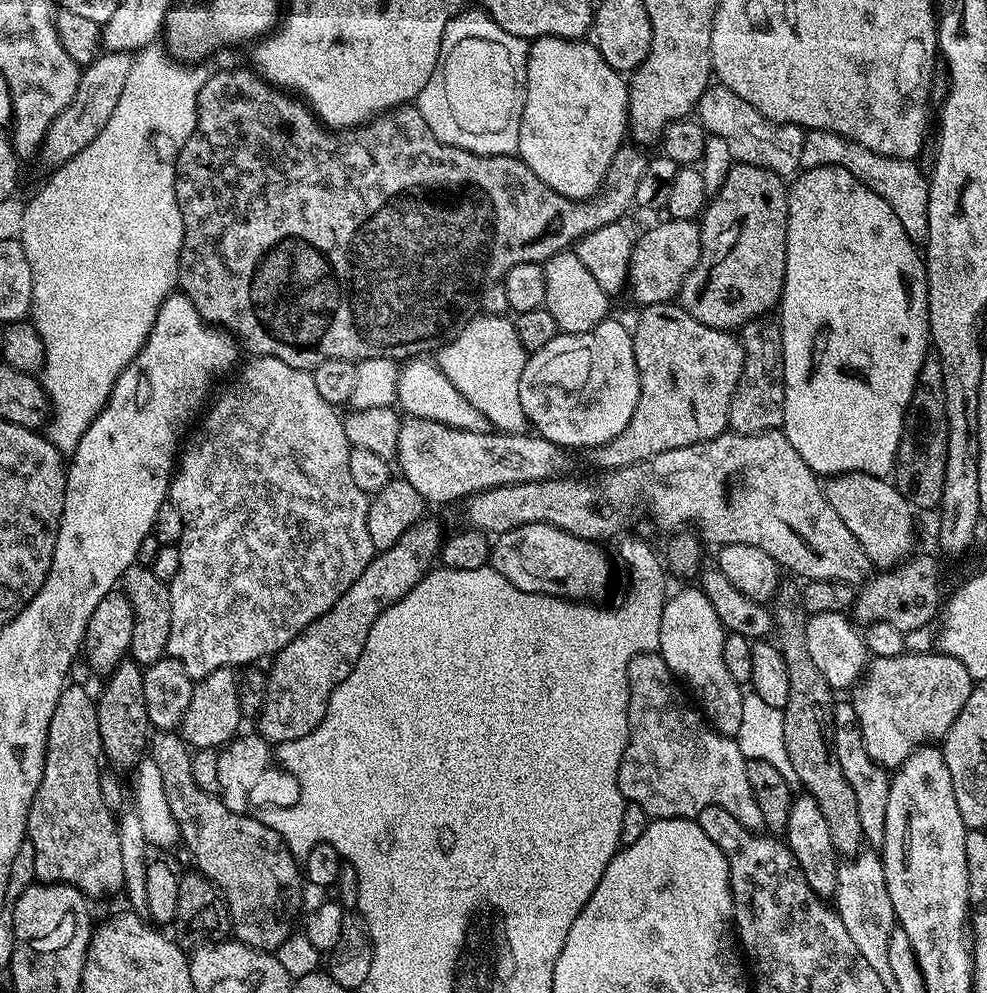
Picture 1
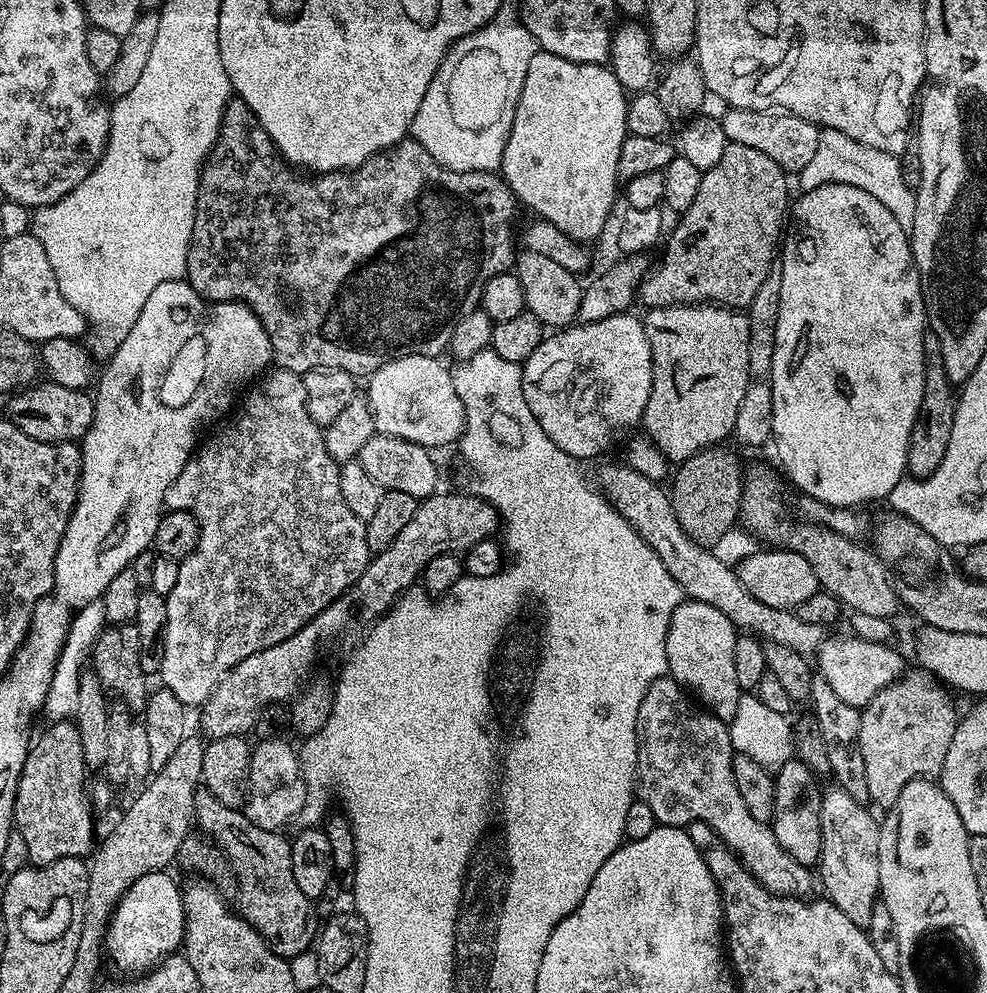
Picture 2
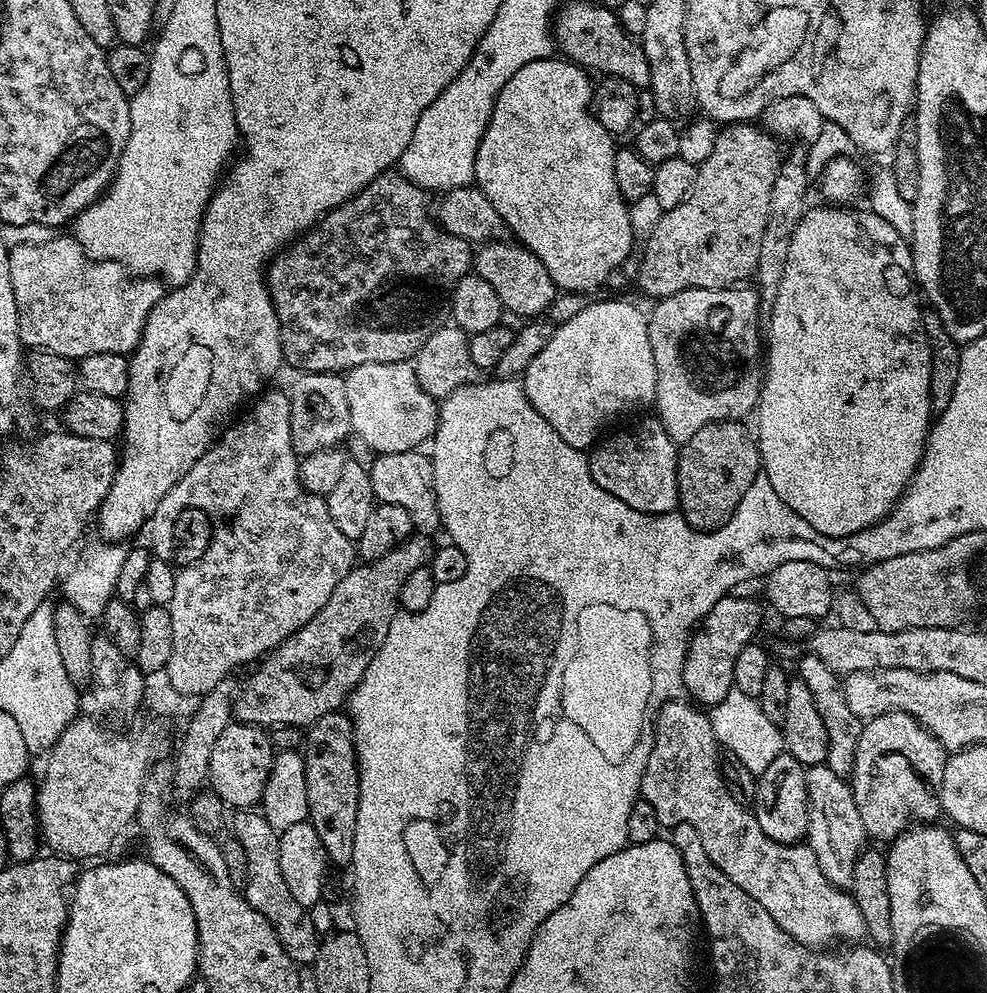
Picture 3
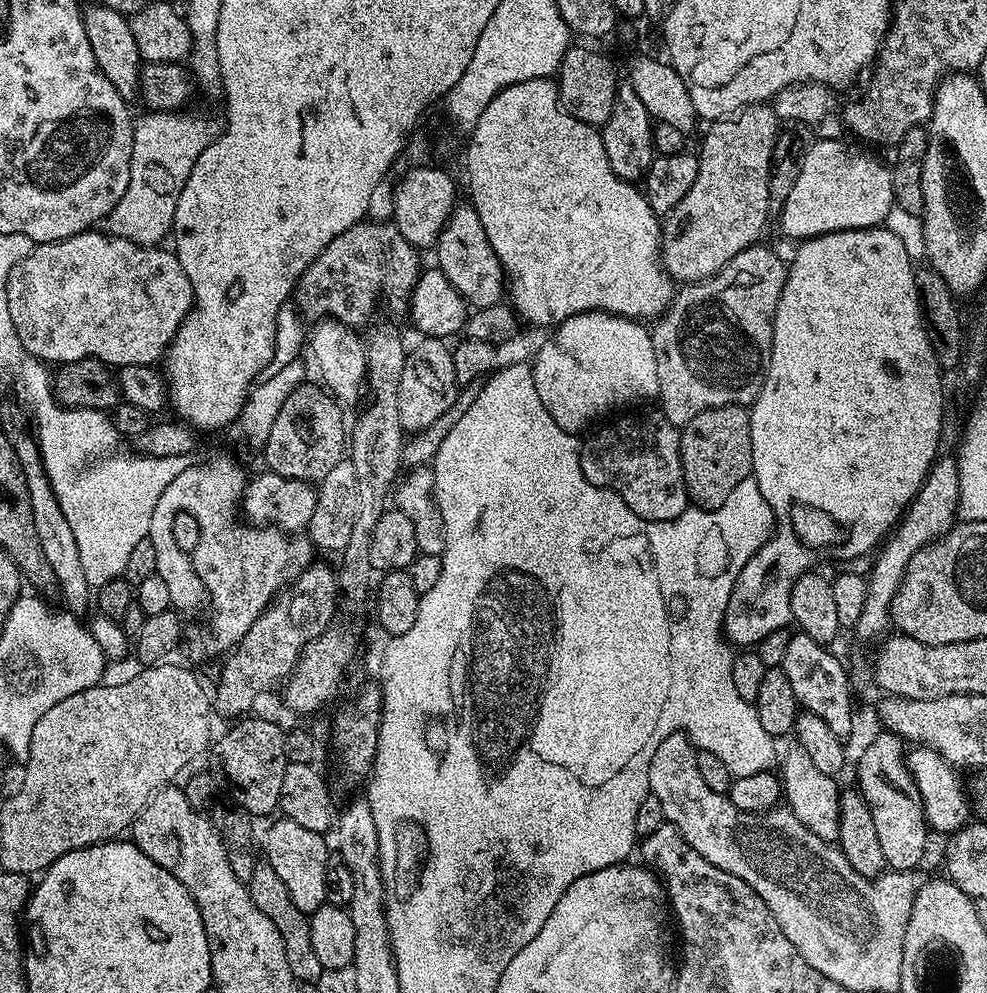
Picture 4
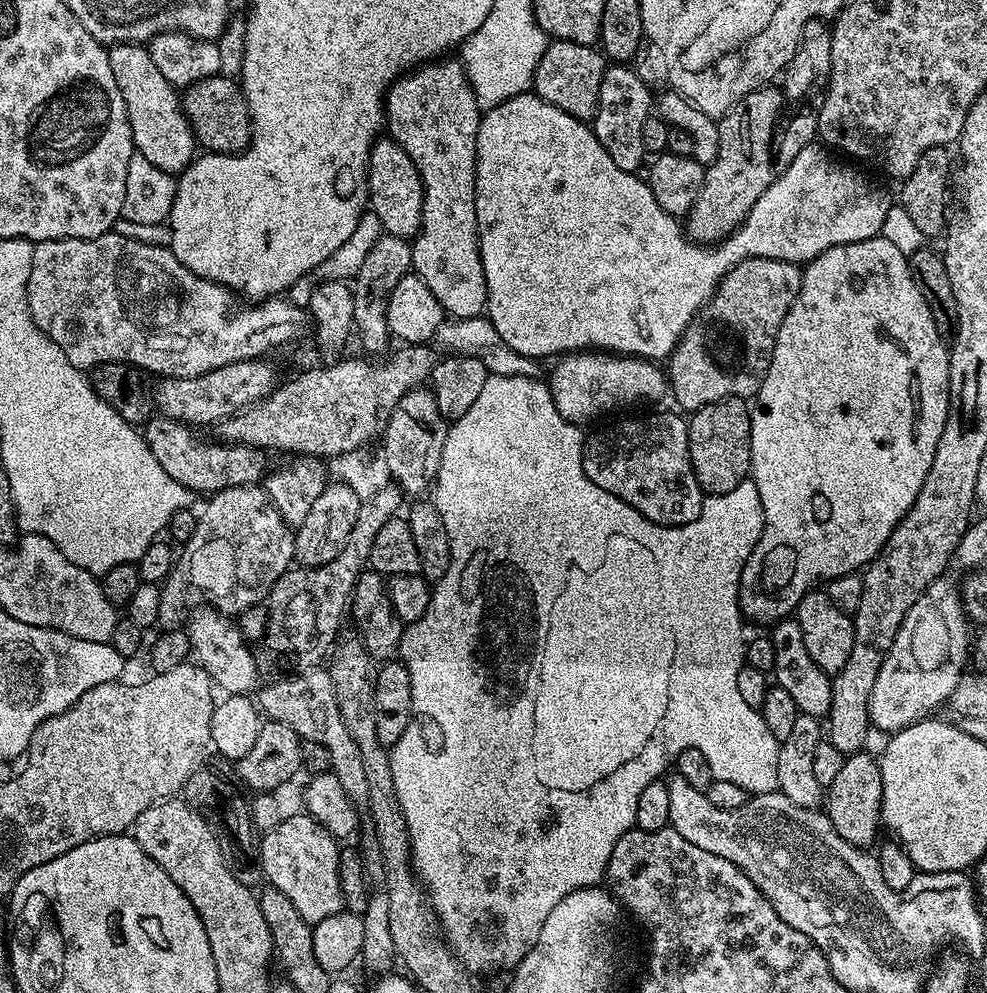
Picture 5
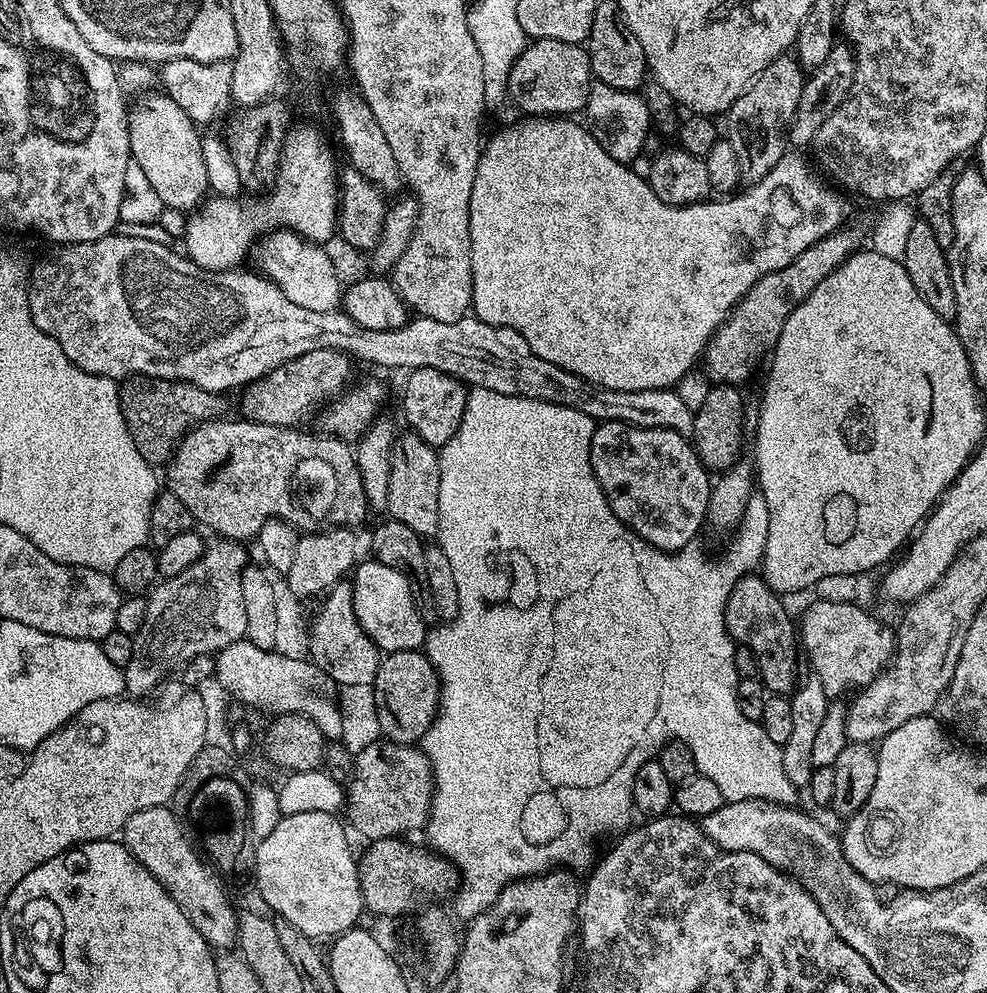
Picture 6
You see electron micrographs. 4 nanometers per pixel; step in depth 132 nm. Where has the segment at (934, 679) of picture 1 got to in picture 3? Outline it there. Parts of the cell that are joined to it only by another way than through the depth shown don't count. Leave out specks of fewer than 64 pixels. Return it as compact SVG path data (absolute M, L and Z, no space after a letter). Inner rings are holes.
M890 712L869 719L858 738L856 765L850 777L858 814L871 839L891 842L913 822L932 822L941 815L940 791L946 749L908 713Z

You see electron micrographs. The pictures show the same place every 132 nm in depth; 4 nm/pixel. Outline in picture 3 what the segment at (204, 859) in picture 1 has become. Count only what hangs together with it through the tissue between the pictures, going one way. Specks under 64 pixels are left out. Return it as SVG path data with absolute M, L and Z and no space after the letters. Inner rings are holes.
M236 810L231 813L230 823L232 833L238 838L242 850L246 850L246 866L248 877L242 885L242 895L266 922L270 922L272 929L278 934L286 954L297 966L311 966L316 963L318 950L322 939L317 932L309 916L309 909L302 906L290 895L286 887L286 878L282 878L282 866L278 863L278 846L280 845L280 833L266 822L263 811L260 810Z

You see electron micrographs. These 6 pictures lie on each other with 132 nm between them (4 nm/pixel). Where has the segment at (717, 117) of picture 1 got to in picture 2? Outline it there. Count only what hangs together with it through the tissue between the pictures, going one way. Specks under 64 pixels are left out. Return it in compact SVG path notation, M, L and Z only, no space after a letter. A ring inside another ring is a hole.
M729 107L727 111L728 113L719 117L727 140L734 144L751 146L754 150L762 150L762 154L770 154L770 158L774 158L774 162L778 162L785 173L799 174L802 166L807 166L810 157L816 152L820 128L806 118L798 118L792 112L779 110L763 112Z

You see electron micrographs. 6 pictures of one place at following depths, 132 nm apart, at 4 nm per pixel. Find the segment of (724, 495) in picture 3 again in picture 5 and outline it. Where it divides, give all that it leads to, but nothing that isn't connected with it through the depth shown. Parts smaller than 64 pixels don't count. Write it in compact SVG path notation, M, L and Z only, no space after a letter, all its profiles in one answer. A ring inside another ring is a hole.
M731 396L710 402L691 413L688 445L701 492L718 498L734 490L734 486L745 483L752 471L752 410L749 401L743 396Z

